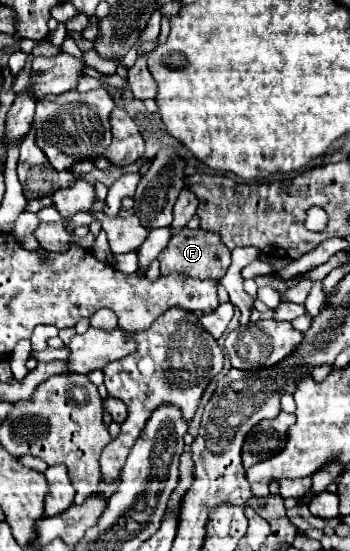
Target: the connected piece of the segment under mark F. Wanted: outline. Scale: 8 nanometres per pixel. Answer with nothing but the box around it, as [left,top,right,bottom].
[158,227,230,281]

